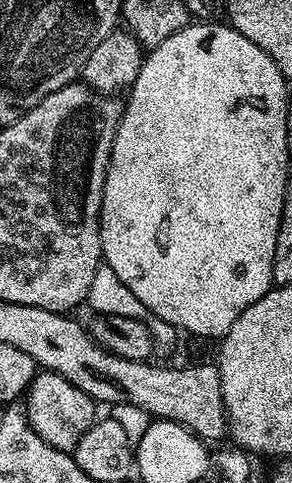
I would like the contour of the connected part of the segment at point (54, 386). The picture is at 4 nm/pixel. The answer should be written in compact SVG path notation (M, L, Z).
M41 369L28 385L22 398L22 409L28 417L30 428L34 428L46 444L67 454L75 451L78 440L86 436L98 417L98 403L91 396L82 392L82 388L74 388L66 376L58 376L46 369Z

